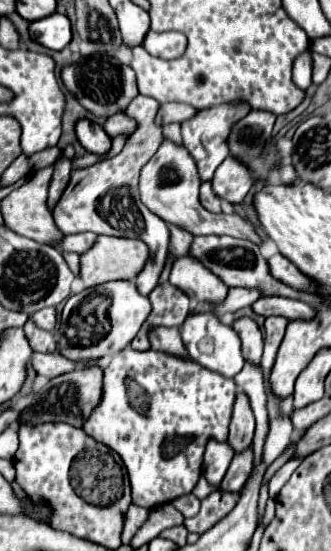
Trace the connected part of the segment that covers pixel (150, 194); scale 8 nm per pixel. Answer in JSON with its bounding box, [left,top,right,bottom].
[140,139,260,243]

